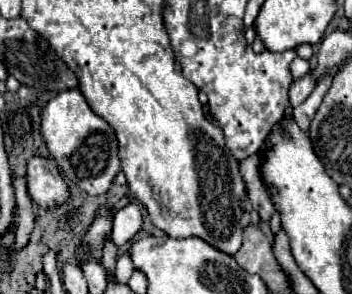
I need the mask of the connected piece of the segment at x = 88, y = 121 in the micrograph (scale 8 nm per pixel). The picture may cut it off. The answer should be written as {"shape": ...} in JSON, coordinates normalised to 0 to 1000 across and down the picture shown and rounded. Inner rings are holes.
{"shape":[[[196,303],[151,330],[116,378],[116,452],[139,527],[162,548],[173,588],[253,663],[304,656],[327,595],[338,588],[332,466],[315,425],[276,398],[219,303]]]}

